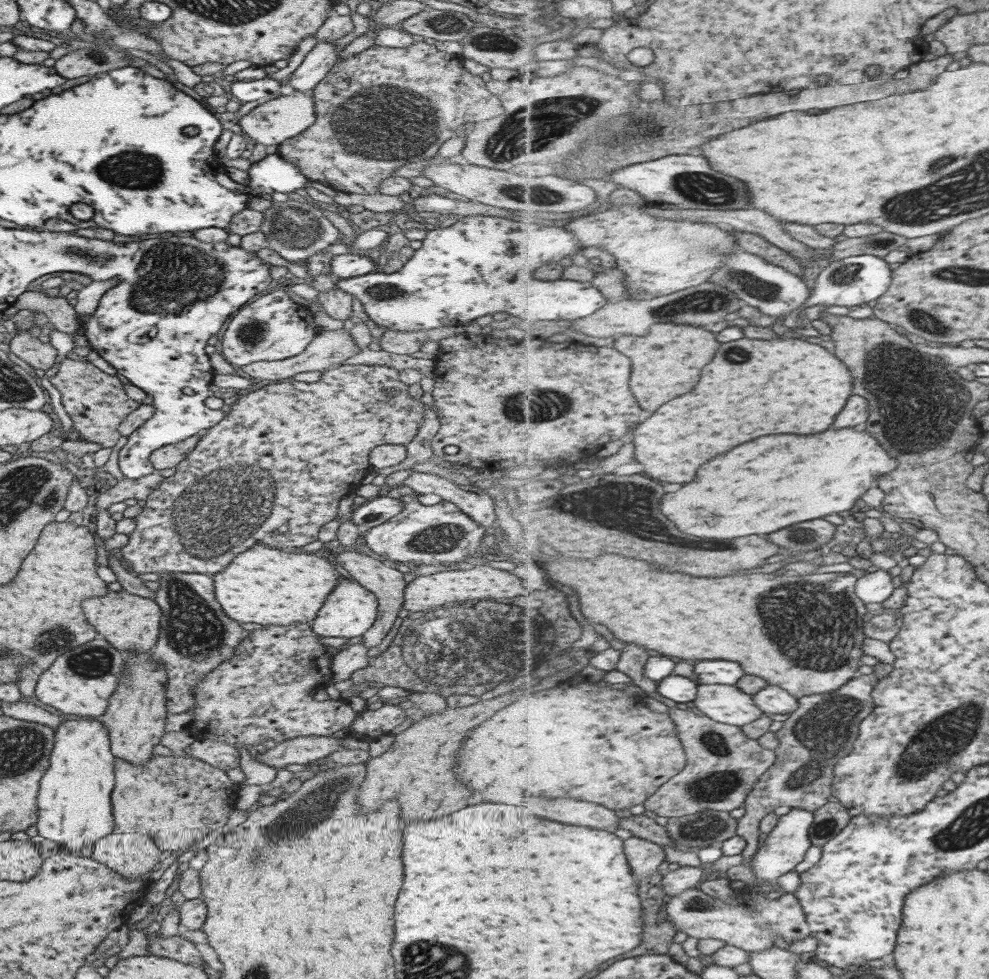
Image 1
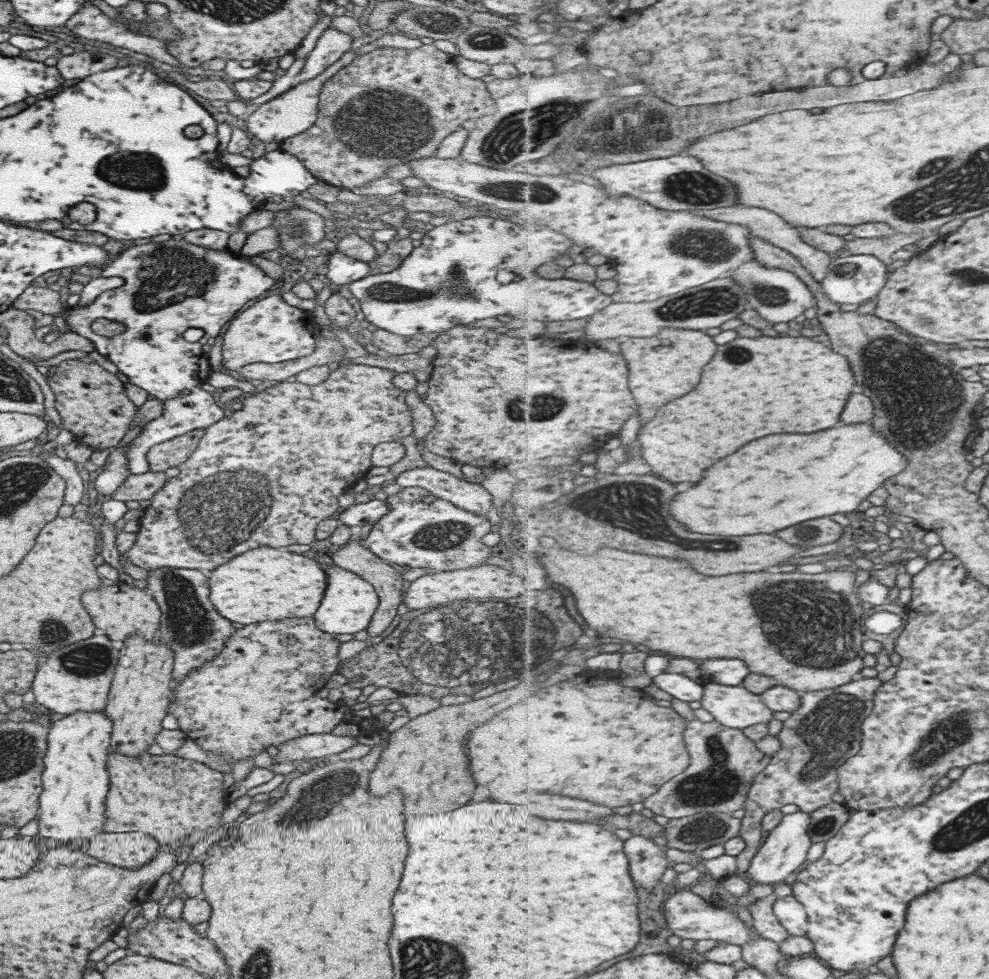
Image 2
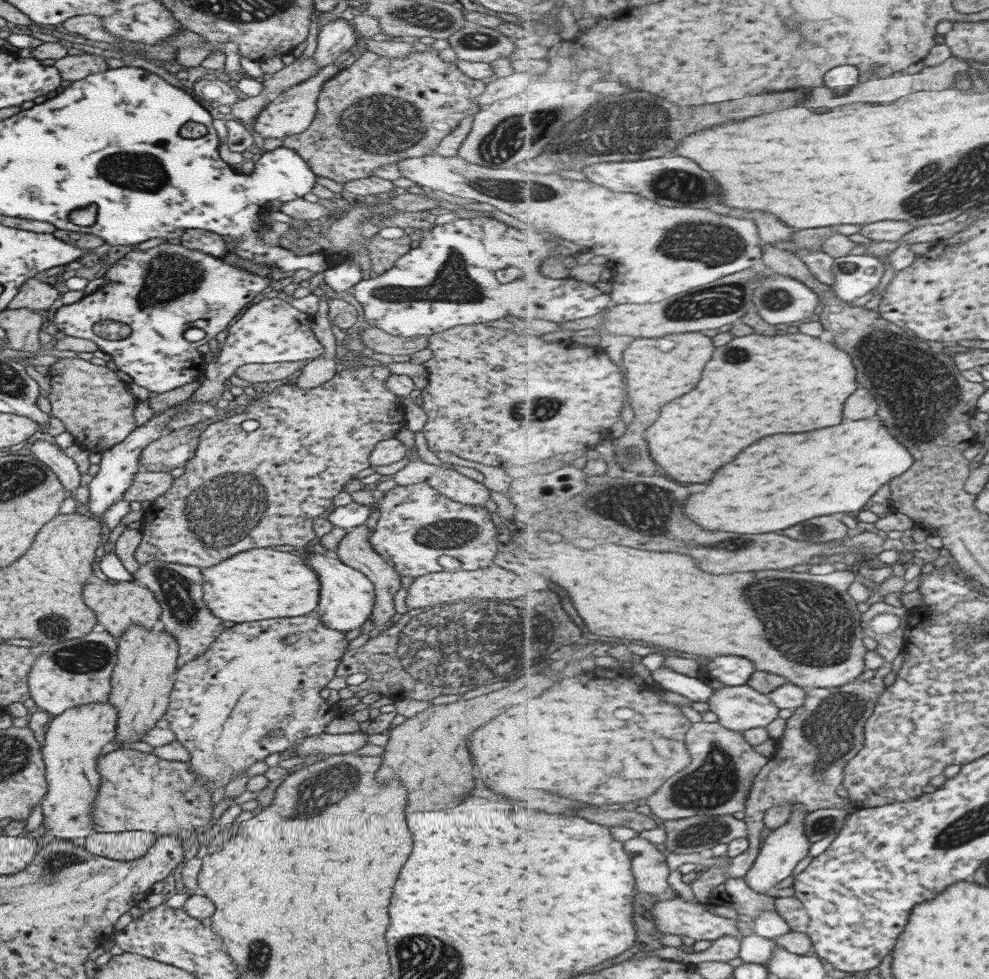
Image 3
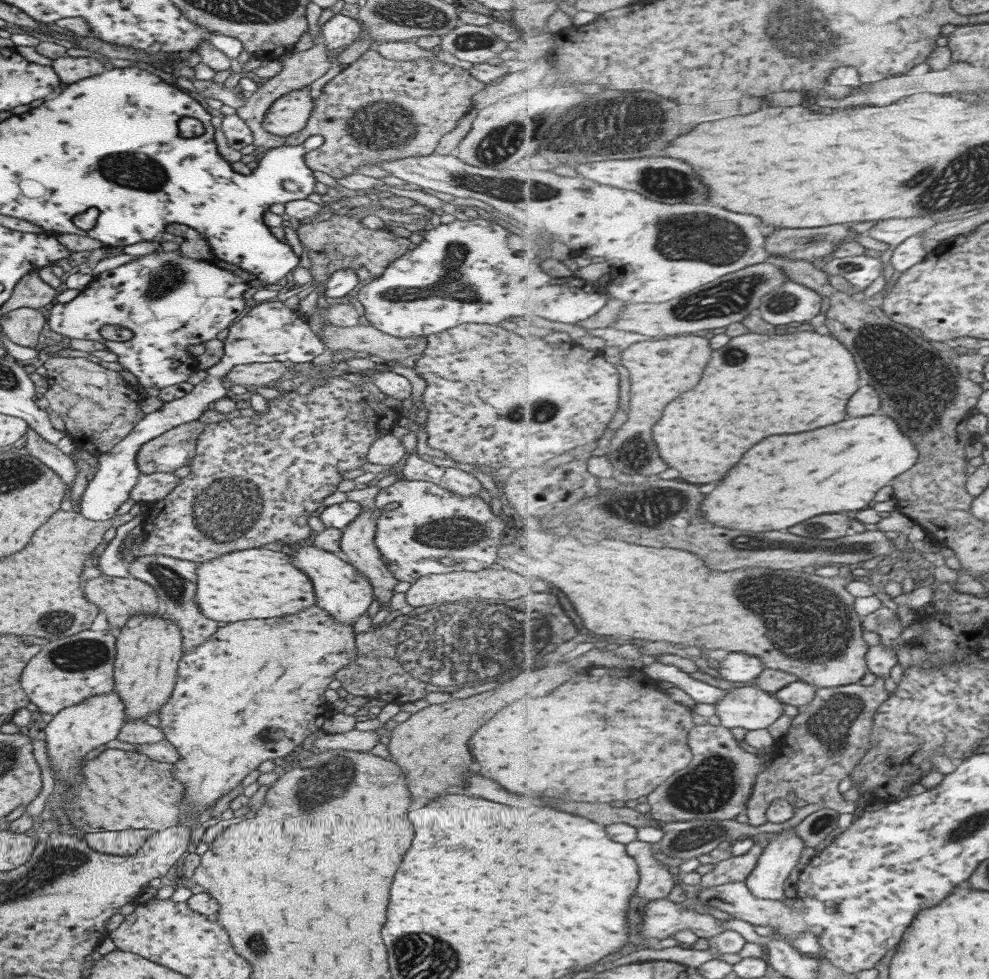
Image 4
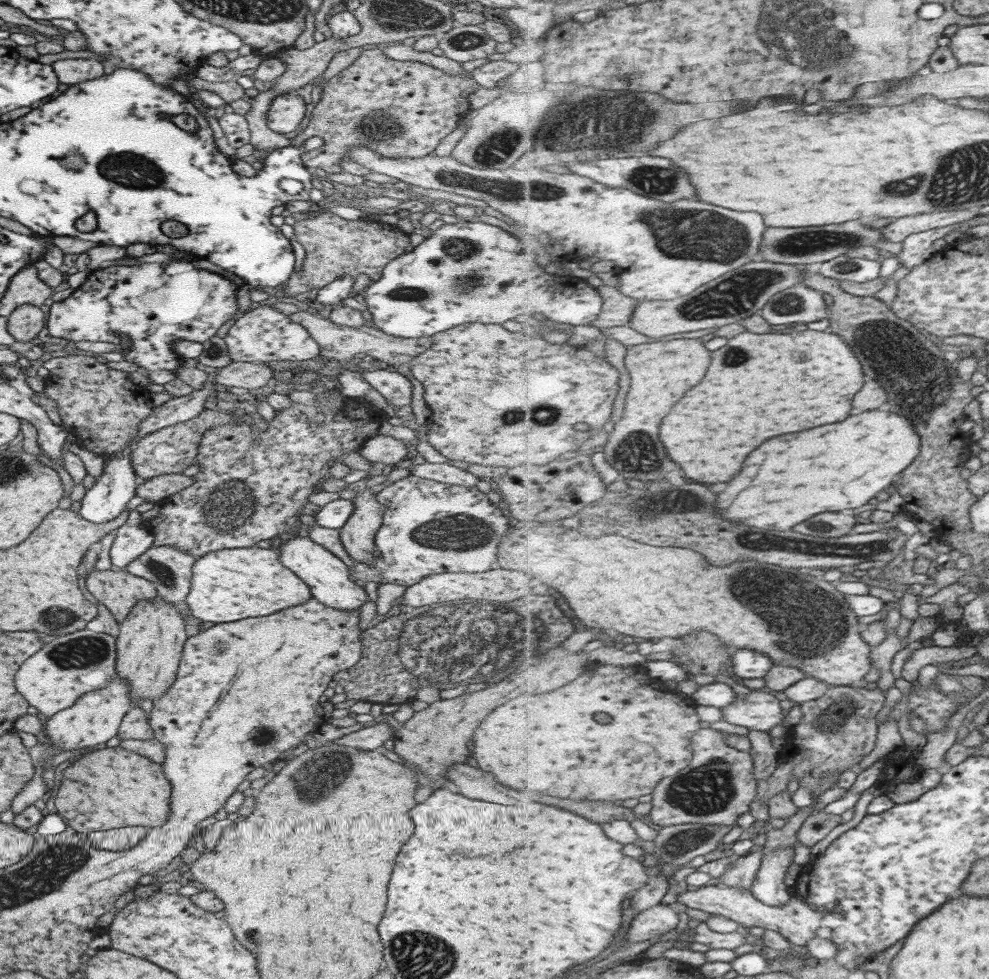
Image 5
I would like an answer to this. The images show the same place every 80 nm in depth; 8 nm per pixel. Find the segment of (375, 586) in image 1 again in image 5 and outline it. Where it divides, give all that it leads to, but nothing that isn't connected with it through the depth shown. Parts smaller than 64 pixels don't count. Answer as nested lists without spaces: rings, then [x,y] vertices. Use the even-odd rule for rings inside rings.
[[[362,485],[357,486],[357,493],[350,499],[353,512],[338,530],[338,535],[345,552],[353,562],[370,565],[375,558],[371,555],[374,534],[382,521],[384,506],[377,502],[375,493]]]

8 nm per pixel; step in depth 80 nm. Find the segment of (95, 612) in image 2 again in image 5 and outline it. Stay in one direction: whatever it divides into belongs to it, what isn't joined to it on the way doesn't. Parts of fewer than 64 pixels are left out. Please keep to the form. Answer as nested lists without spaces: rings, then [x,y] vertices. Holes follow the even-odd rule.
[[[123,569],[93,570],[86,575],[83,584],[118,623],[137,601],[152,601],[157,596],[151,582]]]

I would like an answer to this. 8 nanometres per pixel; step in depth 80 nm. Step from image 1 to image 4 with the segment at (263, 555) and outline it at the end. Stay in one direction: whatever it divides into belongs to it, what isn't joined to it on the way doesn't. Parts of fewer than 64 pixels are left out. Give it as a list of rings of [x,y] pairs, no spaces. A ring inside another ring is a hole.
[[[265,548],[235,550],[231,554],[223,554],[221,558],[197,564],[195,574],[194,601],[199,612],[215,622],[283,616],[315,602],[311,582],[289,564],[289,558],[283,552]]]

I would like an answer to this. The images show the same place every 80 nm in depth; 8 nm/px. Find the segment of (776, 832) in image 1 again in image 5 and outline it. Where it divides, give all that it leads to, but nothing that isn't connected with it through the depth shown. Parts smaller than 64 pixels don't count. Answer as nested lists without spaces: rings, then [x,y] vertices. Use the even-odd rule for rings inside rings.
[[[790,846],[773,851],[764,857],[751,890],[755,898],[769,906],[783,906],[790,902],[792,896],[787,892],[785,874],[793,864],[793,856],[795,850]]]

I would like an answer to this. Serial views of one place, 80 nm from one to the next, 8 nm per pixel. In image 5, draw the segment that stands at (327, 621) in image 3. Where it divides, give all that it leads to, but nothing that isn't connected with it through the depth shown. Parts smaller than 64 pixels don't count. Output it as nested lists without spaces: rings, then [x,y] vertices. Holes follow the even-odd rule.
[[[293,535],[282,542],[276,550],[279,550],[279,562],[285,568],[289,568],[295,576],[299,576],[307,584],[311,596],[321,604],[332,609],[348,611],[359,609],[368,599],[362,584],[349,578],[347,565],[319,544],[315,544],[309,537]]]

